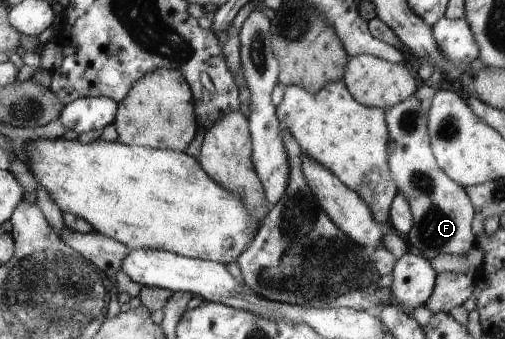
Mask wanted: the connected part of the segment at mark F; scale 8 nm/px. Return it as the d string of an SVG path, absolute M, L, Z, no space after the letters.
M415 95L384 110L388 128L388 164L399 192L403 192L410 205L414 227L406 235L407 244L423 258L430 260L437 254L461 255L476 245L471 222L476 209L466 188L455 183L439 169L430 146L428 113L421 110Z

